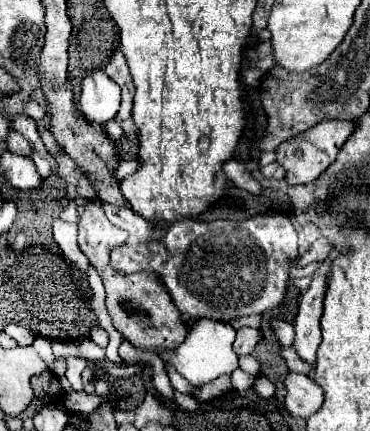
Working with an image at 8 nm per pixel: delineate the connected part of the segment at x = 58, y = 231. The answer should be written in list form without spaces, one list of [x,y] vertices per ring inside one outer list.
[[[57,219],[53,225],[53,239],[55,243],[61,247],[61,251],[73,261],[77,263],[77,267],[87,275],[87,267],[89,267],[89,259],[85,257],[85,253],[79,249],[77,245],[77,223],[69,223],[63,219]]]

